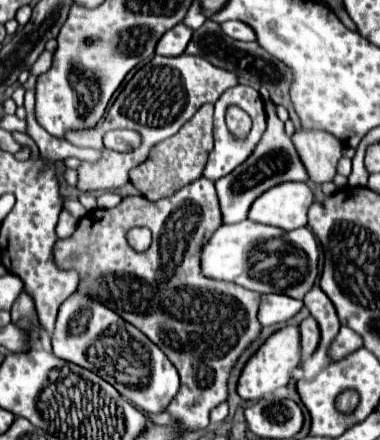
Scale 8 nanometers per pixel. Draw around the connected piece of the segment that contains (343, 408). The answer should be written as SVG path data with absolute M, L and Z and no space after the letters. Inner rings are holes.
M344 390L336 398L336 410L340 410L342 414L352 414L356 410L358 402L360 402L360 396L356 390Z

